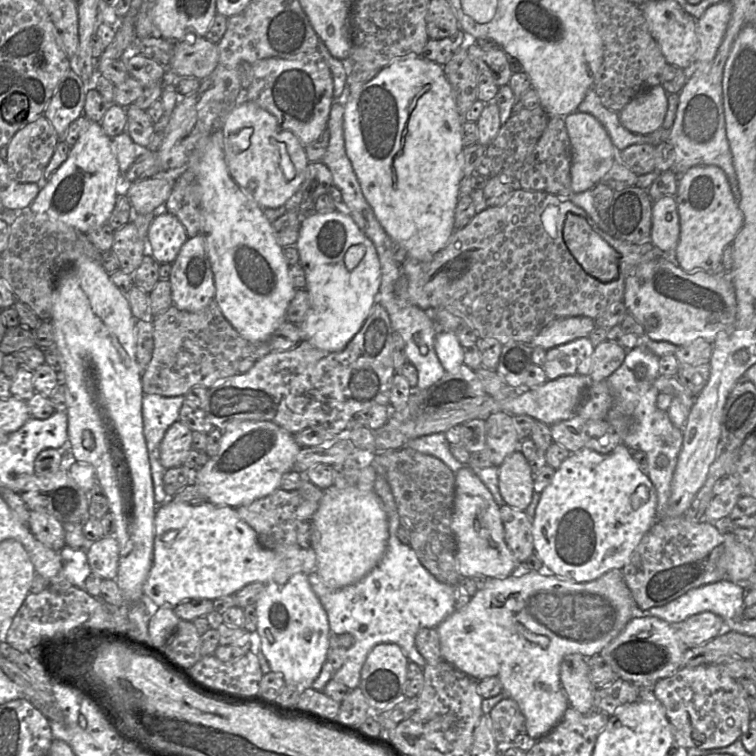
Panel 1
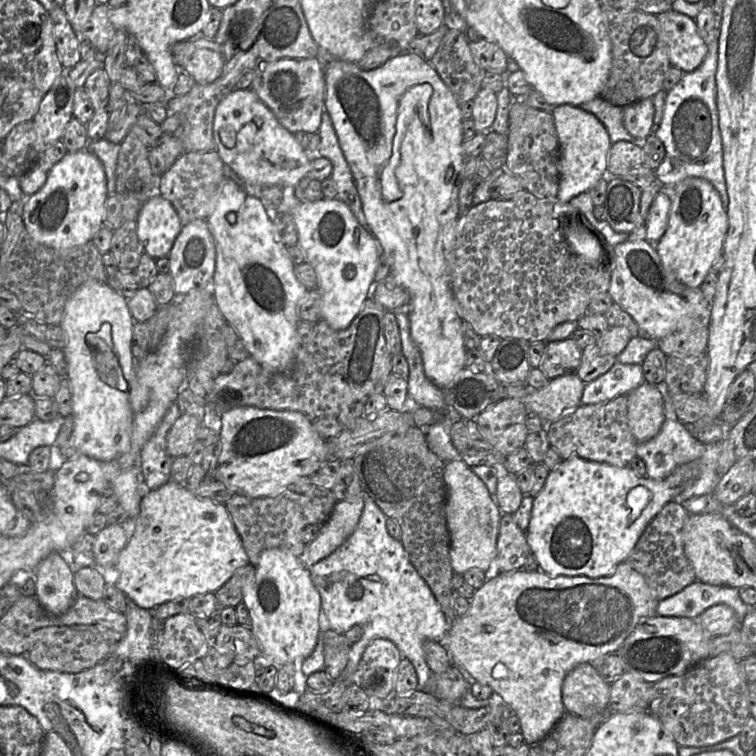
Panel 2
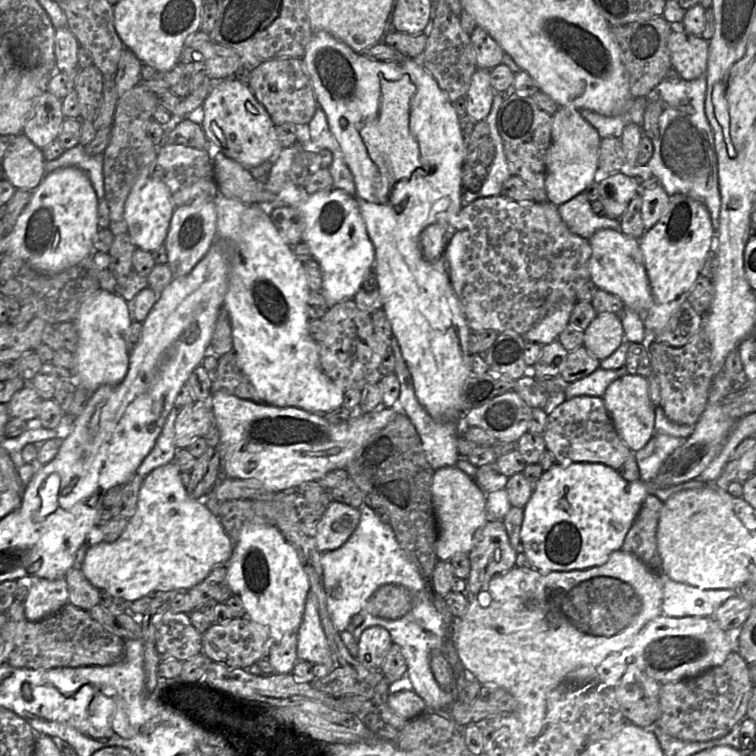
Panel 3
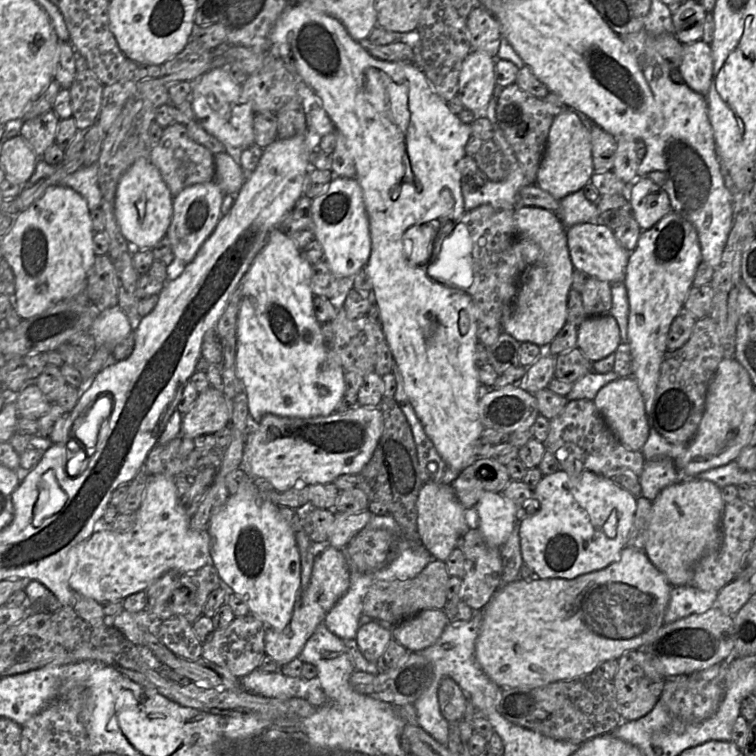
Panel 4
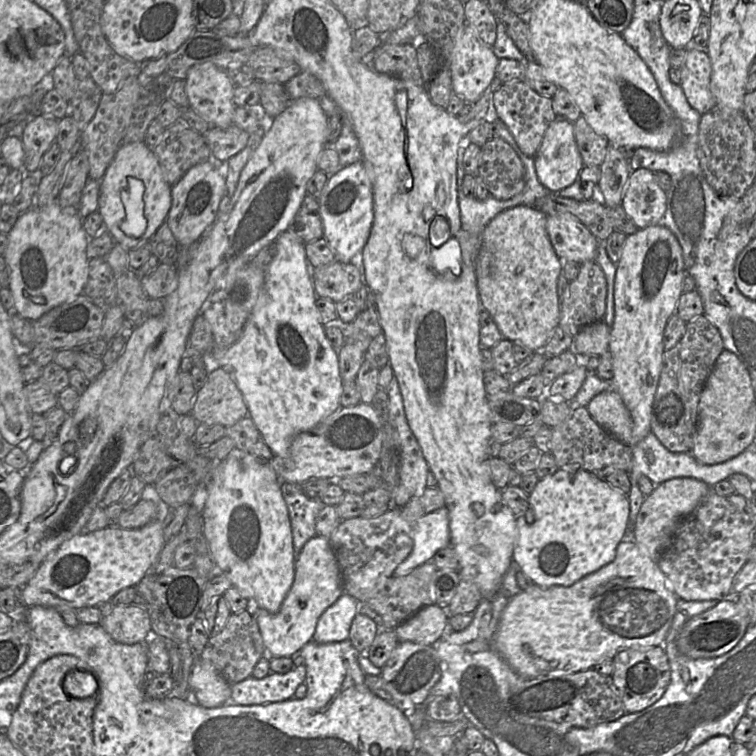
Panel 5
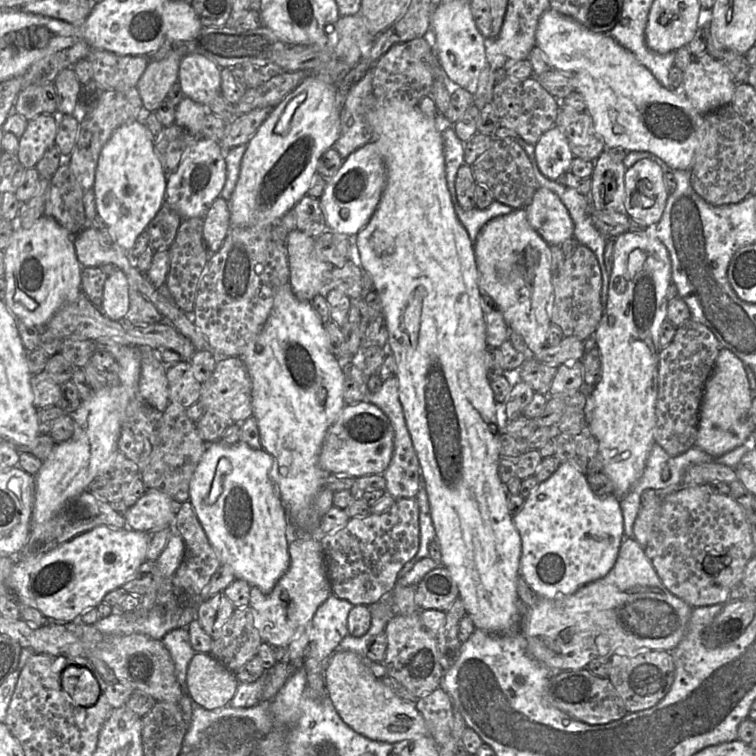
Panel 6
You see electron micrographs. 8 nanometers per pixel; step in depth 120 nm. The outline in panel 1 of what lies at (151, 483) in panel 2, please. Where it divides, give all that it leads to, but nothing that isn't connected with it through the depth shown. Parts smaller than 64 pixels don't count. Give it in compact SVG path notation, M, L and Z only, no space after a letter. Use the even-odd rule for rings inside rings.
M144 394L142 402L143 433L147 445L154 498L157 505L168 500L164 490L163 476L166 469L160 462L160 444L167 429L176 421L184 396L164 397Z

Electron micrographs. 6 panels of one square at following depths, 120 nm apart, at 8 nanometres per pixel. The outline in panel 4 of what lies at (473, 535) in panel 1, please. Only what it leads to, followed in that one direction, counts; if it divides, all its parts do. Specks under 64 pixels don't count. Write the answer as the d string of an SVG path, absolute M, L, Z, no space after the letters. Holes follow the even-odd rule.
M428 482L419 492L417 502L417 526L422 544L433 559L445 563L455 548L460 548L462 540L470 530L466 521L466 510L456 497L451 484Z

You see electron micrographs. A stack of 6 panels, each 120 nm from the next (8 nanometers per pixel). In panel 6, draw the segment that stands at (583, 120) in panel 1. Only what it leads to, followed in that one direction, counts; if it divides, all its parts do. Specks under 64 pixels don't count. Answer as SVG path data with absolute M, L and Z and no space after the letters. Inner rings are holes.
M556 125L541 135L534 145L534 154L540 172L553 181L569 171L574 158L565 134Z

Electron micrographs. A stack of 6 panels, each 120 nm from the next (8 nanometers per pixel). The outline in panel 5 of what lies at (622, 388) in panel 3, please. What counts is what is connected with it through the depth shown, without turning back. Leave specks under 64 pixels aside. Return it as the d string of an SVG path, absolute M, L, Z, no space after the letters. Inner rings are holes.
M614 389L596 395L586 406L591 417L608 433L624 443L632 436L633 421L621 396Z

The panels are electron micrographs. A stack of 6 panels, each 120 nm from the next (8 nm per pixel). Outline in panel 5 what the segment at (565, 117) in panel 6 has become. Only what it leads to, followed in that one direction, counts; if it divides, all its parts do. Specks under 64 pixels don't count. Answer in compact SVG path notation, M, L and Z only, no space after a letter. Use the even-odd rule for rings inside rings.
M583 116L573 122L573 125L575 141L584 166L600 167L605 159L608 141L592 129Z

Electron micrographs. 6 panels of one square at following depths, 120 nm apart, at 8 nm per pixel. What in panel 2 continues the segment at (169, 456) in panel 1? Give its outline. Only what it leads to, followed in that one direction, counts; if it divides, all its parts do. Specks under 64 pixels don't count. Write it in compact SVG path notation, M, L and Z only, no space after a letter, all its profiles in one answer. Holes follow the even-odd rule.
M181 414L167 435L167 452L172 458L186 456L198 440L202 423L194 416Z

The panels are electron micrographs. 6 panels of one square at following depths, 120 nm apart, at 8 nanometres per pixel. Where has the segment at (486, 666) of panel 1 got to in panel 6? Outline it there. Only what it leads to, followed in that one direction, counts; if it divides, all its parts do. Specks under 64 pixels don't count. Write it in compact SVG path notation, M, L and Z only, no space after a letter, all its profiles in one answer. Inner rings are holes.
M627 538L622 541L618 552L616 563L612 570L603 578L594 581L576 593L565 596L556 597L555 599L539 598L538 603L529 609L523 617L520 630L526 637L528 649L532 657L547 666L553 672L562 672L566 670L584 669L593 660L610 660L613 655L620 654L624 656L635 656L641 652L651 650L673 650L683 638L690 619L692 607L685 601L671 593L660 580L655 568L646 556L644 548L633 538Z

